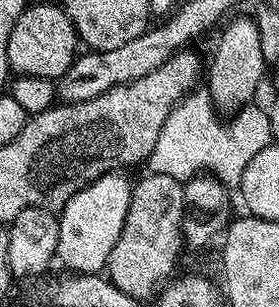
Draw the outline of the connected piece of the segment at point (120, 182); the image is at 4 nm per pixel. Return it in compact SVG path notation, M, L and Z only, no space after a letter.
M127 174L103 175L87 183L81 191L74 193L74 197L70 197L68 204L59 212L56 259L64 262L69 272L94 275L107 268L110 249L114 249L114 241L118 241L122 233L126 209L130 209L133 180L124 175Z

